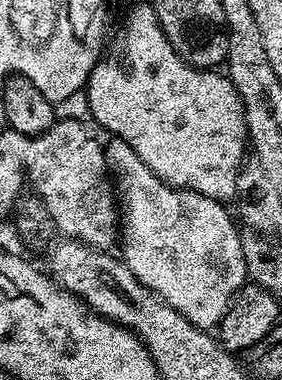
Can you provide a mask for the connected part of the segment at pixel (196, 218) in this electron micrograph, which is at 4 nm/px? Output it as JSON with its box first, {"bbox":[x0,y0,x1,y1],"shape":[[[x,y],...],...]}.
{"bbox":[105,137,248,331],"shape":[[[112,137],[105,146],[107,168],[117,191],[117,202],[121,207],[121,261],[137,276],[137,280],[145,288],[155,291],[162,302],[167,302],[185,320],[189,320],[199,329],[210,331],[218,327],[231,299],[248,281],[245,256],[241,252],[241,233],[236,219],[227,215],[222,201],[217,198],[206,198],[192,190],[171,186],[161,181],[125,144],[123,138]]]}

